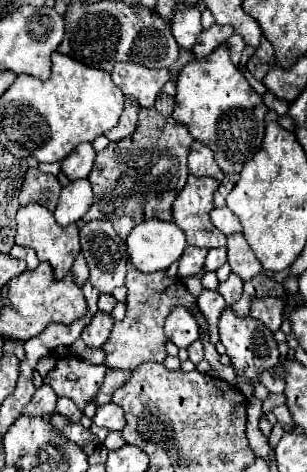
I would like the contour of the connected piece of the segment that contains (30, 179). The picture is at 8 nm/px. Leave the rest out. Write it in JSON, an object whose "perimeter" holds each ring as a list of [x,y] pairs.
{"perimeter":[[[29,168],[19,192],[19,204],[25,206],[29,202],[39,202],[49,212],[53,212],[59,192],[61,192],[61,184],[55,176],[43,174],[37,168]]]}

